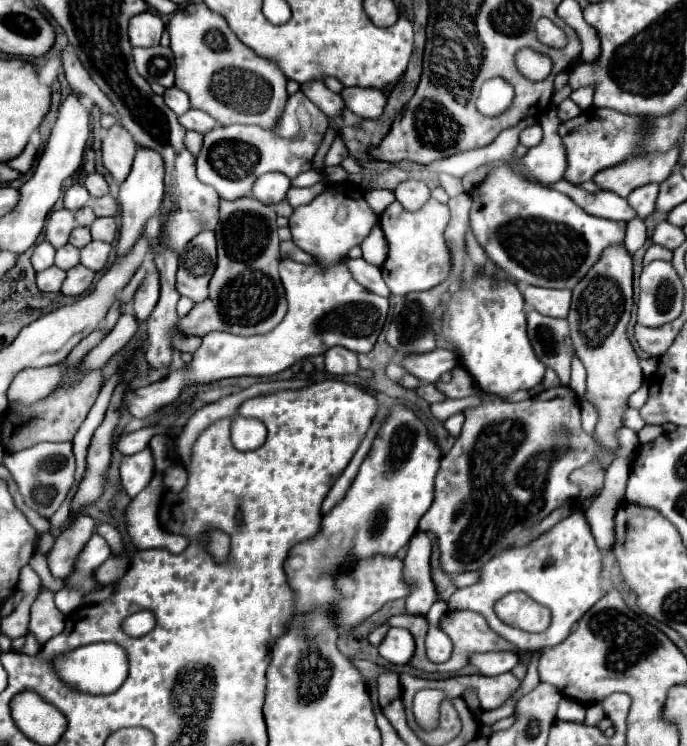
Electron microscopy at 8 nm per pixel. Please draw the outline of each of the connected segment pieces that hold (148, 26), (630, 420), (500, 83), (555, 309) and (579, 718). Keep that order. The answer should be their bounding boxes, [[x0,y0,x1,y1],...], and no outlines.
[[130,11,166,47],[622,409,644,431],[476,77,514,117],[524,287,572,317],[558,697,586,723]]

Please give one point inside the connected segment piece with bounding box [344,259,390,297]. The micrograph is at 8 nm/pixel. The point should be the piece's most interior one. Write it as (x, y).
(368, 276)

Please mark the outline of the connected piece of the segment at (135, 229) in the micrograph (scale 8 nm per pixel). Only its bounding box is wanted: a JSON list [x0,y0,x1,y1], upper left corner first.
[116,147,164,257]

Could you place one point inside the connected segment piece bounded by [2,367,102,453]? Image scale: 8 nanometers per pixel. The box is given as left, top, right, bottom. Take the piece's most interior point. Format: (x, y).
(57, 418)

